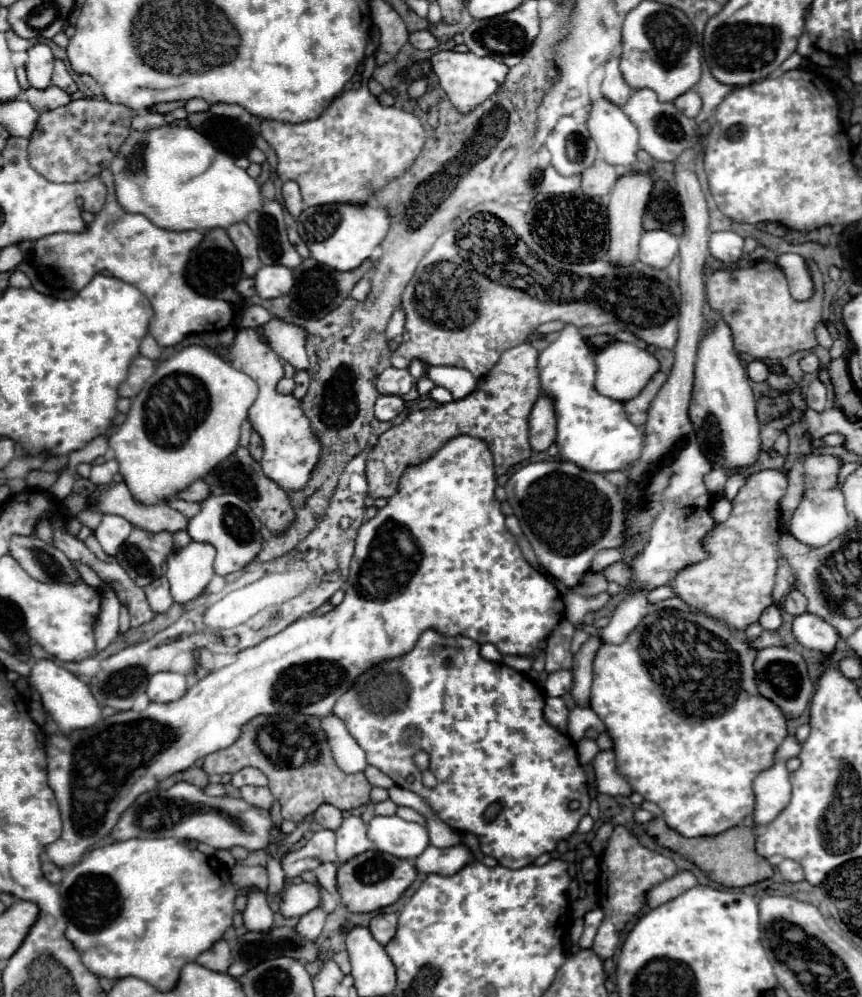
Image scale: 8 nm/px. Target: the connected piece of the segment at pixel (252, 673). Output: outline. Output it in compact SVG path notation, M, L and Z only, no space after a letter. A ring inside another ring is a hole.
M460 435L460 437L452 437L450 441L446 441L432 457L428 457L428 461L422 461L418 465L410 465L398 483L398 491L388 497L388 503L378 509L378 513L368 519L366 523L362 523L362 527L358 529L358 537L356 537L356 551L352 557L352 565L350 565L350 577L346 583L346 597L344 601L332 609L330 613L322 615L322 617L302 617L298 621L294 621L290 627L286 627L284 631L280 631L278 635L272 635L268 639L264 639L262 643L248 647L244 651L238 653L236 661L232 665L226 665L222 669L216 669L208 675L204 675L194 687L190 687L190 691L174 701L174 703L150 703L144 711L122 711L122 713L114 713L106 719L100 719L96 725L88 727L88 729L78 729L72 731L70 735L62 735L62 733L54 733L48 735L46 739L46 755L48 755L48 783L56 795L60 813L62 813L62 837L54 843L50 843L46 847L48 857L54 861L54 865L58 867L68 867L74 865L82 859L82 855L96 845L100 839L104 839L106 835L110 835L112 827L116 825L118 817L126 811L128 805L134 803L134 799L146 791L152 791L158 781L186 771L190 769L198 759L206 757L208 753L216 753L220 749L226 749L230 745L236 743L236 737L240 737L240 729L252 721L252 717L260 717L260 715L286 715L286 713L304 713L304 715L314 715L314 717L326 717L332 715L332 707L336 703L336 699L348 691L354 683L354 679L366 671L368 667L372 667L374 663L380 663L384 659L392 659L392 657L400 657L404 653L408 653L414 643L418 641L420 633L426 631L428 627L444 633L444 635L466 635L478 643L494 643L502 653L506 655L534 655L538 651L538 643L542 639L546 639L552 629L560 623L560 619L564 619L564 603L562 597L558 593L558 589L540 573L536 571L524 557L520 547L516 545L516 537L512 537L512 533L506 529L504 525L504 515L500 511L500 501L494 497L494 489L496 489L496 475L494 475L494 457L488 449L488 445L476 437L470 435ZM266 681L274 681L274 691Z

